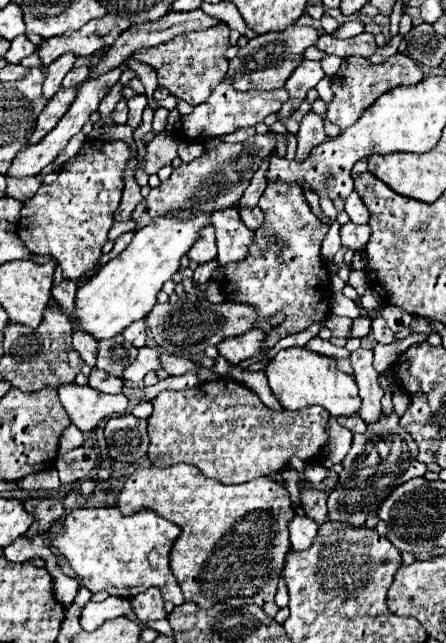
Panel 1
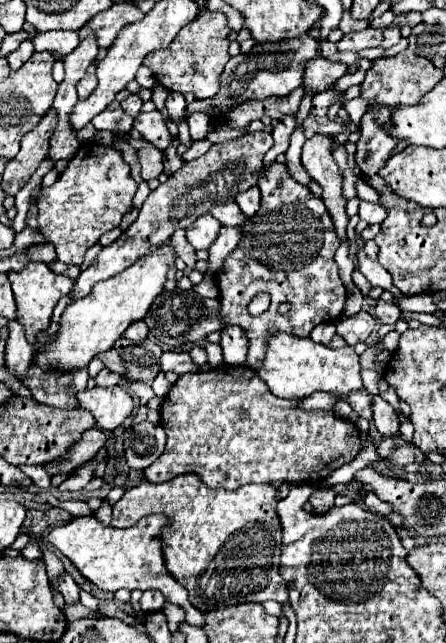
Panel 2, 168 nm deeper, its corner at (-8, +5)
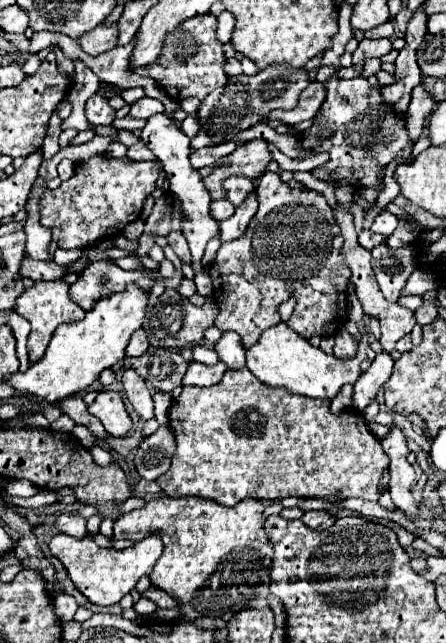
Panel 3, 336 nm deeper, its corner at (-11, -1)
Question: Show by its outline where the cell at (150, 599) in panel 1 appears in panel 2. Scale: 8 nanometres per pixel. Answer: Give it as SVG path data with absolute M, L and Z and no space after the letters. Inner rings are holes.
M145 591L141 601L139 601L141 611L145 611L145 613L159 611L163 607L163 603L165 603L165 599L163 599L163 595L159 591Z

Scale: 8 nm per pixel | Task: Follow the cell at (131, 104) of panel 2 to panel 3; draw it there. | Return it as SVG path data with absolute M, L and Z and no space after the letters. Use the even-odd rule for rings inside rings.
M144 97L140 101L136 101L134 105L130 105L130 117L134 119L148 119L156 113L162 113L164 105L160 99L152 99L152 97Z

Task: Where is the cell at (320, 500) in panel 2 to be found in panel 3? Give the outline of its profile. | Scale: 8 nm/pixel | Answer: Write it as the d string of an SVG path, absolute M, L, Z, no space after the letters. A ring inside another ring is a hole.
M306 511L306 513L302 515L302 521L308 523L310 527L326 529L326 527L330 527L330 525L336 521L336 517L330 515L328 511Z

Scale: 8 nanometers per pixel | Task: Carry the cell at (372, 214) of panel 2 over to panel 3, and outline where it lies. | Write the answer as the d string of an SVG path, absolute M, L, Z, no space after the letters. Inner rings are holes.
M384 211L384 213L380 213L380 215L374 219L374 223L372 223L372 227L370 227L370 229L372 229L374 233L390 235L390 233L396 229L396 225L398 225L396 215L392 215L392 213Z

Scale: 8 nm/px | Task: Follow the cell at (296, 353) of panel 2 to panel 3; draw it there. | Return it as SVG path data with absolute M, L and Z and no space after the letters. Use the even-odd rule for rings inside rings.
M278 323L262 333L258 343L246 351L246 367L268 387L284 387L290 393L298 393L314 399L334 399L346 383L356 383L360 377L360 363L366 359L366 345L358 347L358 353L348 359L326 355L320 347L312 347L286 323Z

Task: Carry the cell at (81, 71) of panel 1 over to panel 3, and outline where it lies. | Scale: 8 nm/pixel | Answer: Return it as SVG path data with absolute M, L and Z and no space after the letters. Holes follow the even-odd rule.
M94 93L86 101L86 117L92 125L110 125L114 121L116 111L110 107L108 99L102 97L100 93Z

